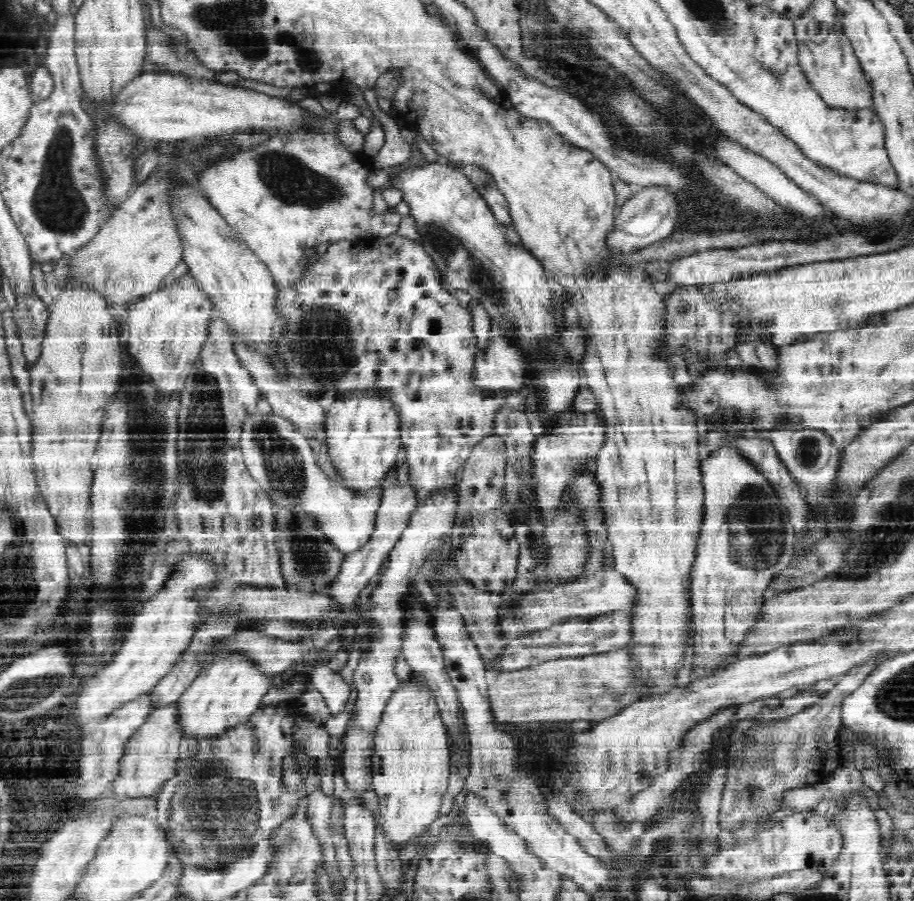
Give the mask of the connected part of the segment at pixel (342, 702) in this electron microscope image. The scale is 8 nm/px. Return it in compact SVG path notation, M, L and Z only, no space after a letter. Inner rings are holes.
M330 661L316 662L314 666L308 667L306 672L310 675L310 687L324 696L332 715L337 715L347 708L350 685Z

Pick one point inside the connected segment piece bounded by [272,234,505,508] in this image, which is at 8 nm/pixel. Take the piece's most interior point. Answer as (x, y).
(371, 317)

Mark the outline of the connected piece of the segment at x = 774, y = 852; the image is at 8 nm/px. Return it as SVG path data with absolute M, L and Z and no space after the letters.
M813 805L810 809L792 811L790 816L776 821L772 828L755 833L751 838L740 840L732 848L722 849L712 858L708 858L704 865L706 868L697 873L704 874L706 878L725 876L754 880L802 868L818 868L824 872L836 864L845 847L846 839L838 828L837 818L832 815L817 814Z

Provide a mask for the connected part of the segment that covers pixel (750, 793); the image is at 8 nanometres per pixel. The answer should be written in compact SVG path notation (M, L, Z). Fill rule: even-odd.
M872 661L868 665L852 669L851 673L840 677L827 694L822 696L814 705L805 708L796 714L788 714L784 718L760 720L750 728L734 728L730 734L730 748L726 754L728 764L726 770L727 780L723 788L721 806L719 810L719 826L722 830L730 831L740 820L748 816L762 816L774 812L782 802L782 794L794 787L815 785L829 776L841 765L841 748L839 745L838 728L842 723L841 706L846 696L855 692L864 682L867 674L876 668L880 662Z

